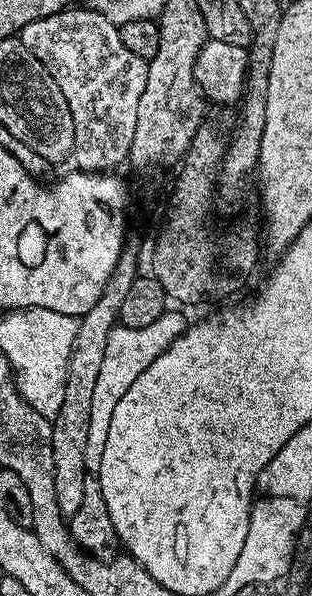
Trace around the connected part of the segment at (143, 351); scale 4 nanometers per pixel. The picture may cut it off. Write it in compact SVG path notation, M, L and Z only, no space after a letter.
M169 308L149 328L125 328L116 324L113 332L109 332L109 344L105 348L105 360L101 360L101 376L97 376L97 388L93 388L93 412L89 416L89 444L86 450L88 471L97 472L101 468L101 456L105 452L105 440L109 437L109 420L113 420L113 408L117 408L117 400L129 392L129 384L157 360L182 336L189 325L189 318L179 308Z

